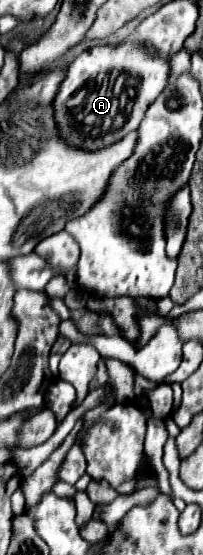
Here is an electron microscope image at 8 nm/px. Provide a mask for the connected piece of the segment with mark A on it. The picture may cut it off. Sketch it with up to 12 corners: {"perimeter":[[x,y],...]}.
{"perimeter":[[94,46],[52,102],[60,138],[102,150],[134,132],[170,64]]}

